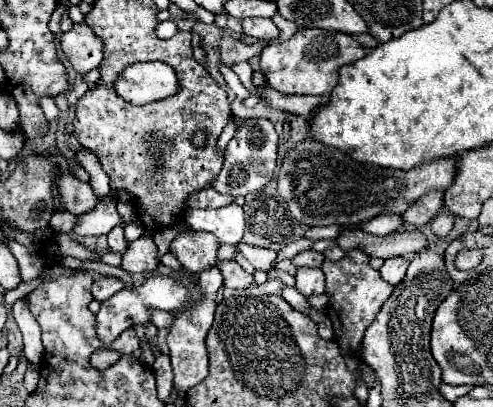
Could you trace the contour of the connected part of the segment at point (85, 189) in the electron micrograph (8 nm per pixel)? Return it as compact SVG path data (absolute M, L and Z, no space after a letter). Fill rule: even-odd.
M56 170L56 188L58 188L58 198L64 204L64 208L76 216L92 210L98 204L98 198L92 192L90 184L80 182L78 178L62 170Z

